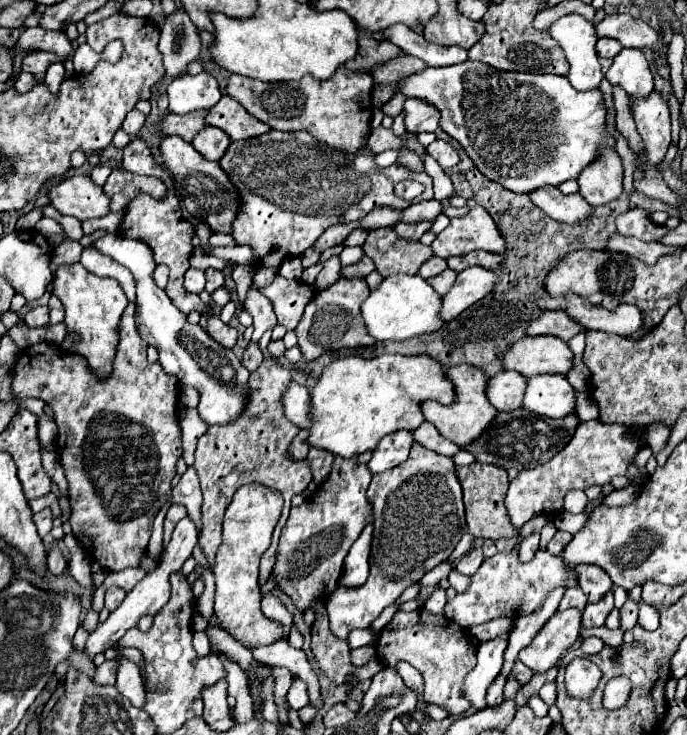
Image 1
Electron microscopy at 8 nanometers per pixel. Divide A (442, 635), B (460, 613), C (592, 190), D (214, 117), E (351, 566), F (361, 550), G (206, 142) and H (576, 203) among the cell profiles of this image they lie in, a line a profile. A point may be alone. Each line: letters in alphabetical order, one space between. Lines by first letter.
A
B
C
D
E F
G
H

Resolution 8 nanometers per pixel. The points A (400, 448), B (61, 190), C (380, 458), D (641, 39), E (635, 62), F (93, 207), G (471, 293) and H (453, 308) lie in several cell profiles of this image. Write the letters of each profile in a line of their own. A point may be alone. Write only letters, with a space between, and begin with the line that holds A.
A C
B F
D
E
G H

